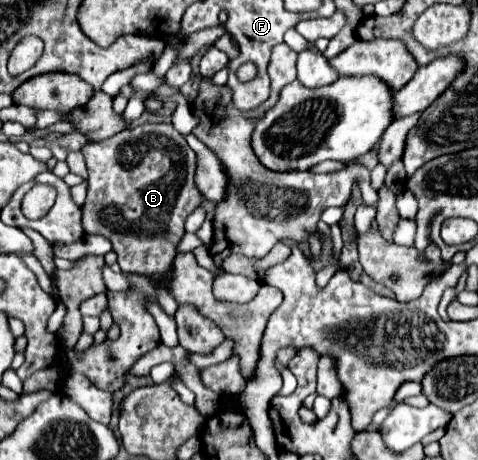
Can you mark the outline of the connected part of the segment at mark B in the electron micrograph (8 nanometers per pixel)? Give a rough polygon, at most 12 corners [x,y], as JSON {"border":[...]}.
{"border":[[172,124],[84,146],[86,234],[124,274],[168,274],[204,202]]}

